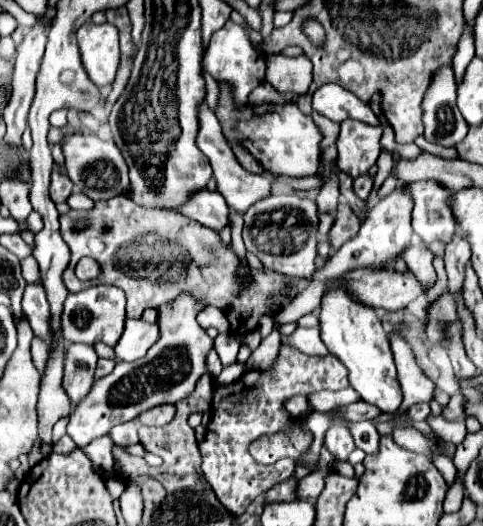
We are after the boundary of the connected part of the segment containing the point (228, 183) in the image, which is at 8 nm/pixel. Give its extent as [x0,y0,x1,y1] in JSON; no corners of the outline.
[196,103,272,211]

